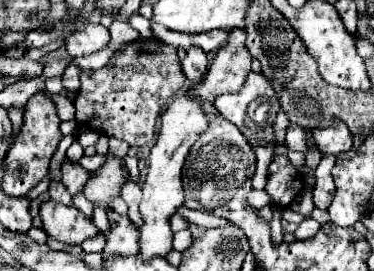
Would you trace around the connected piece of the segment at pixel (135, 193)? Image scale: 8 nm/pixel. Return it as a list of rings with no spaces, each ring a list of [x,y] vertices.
[[[131,179],[127,181],[127,185],[121,191],[123,201],[129,205],[129,219],[133,221],[133,225],[137,225],[137,229],[141,227],[141,213],[139,211],[139,201],[141,201],[141,187],[137,183],[133,183]]]

